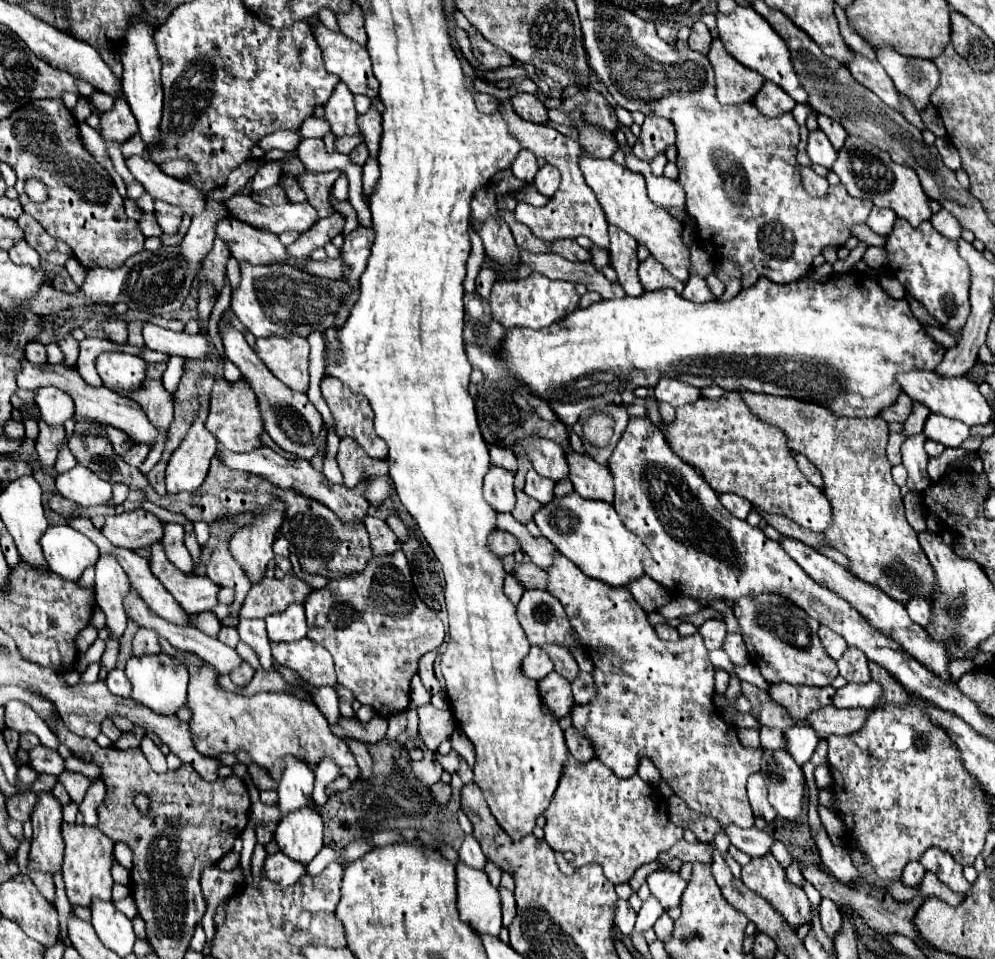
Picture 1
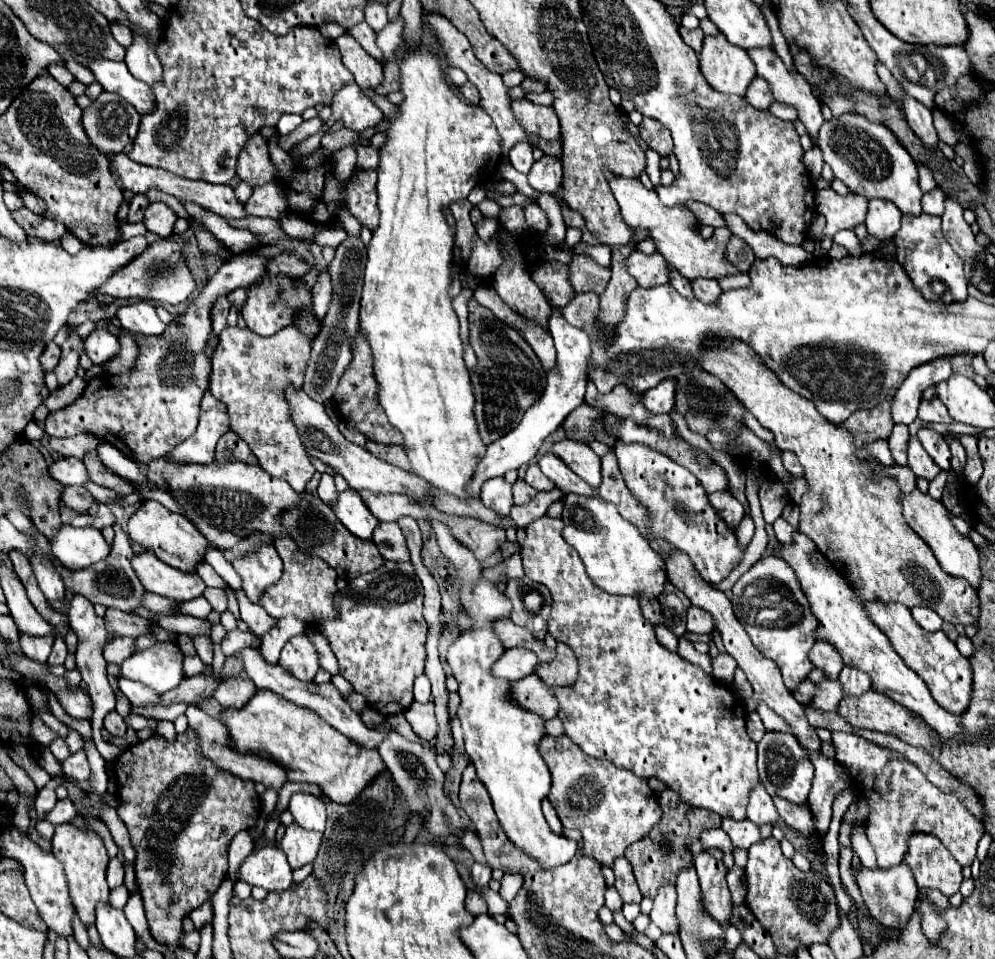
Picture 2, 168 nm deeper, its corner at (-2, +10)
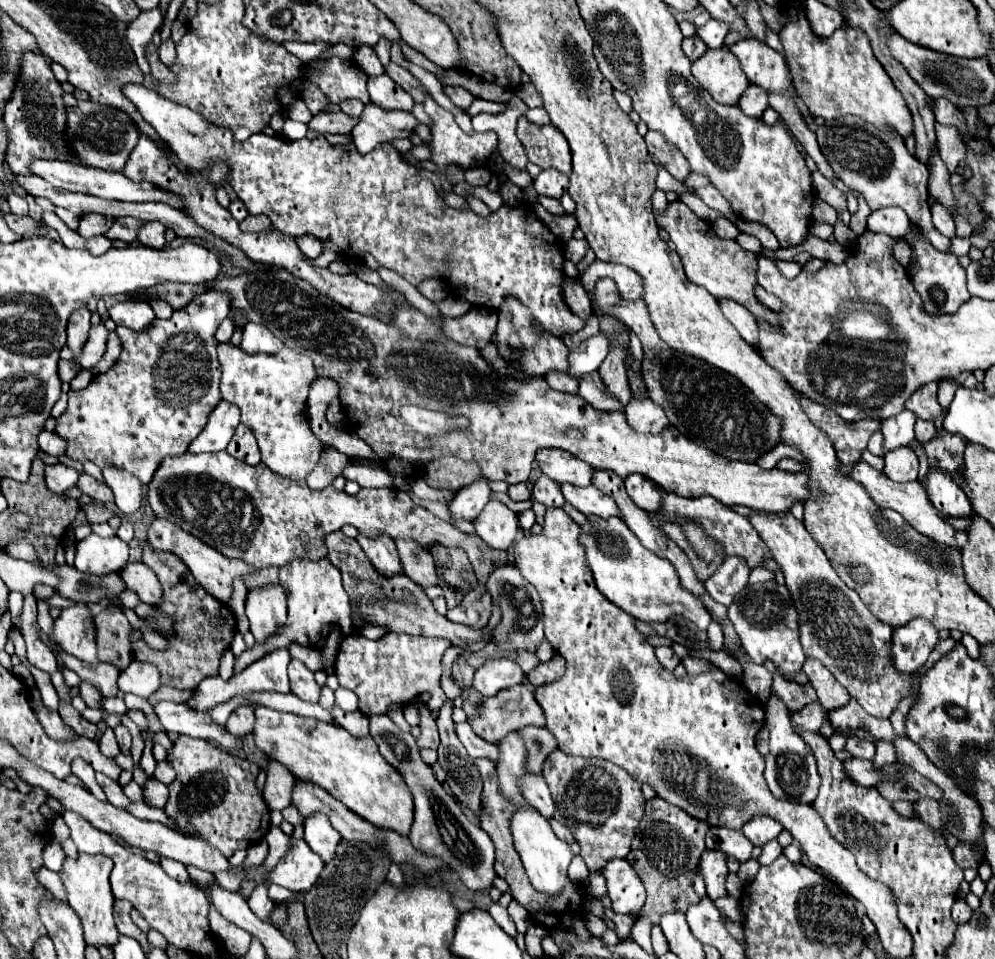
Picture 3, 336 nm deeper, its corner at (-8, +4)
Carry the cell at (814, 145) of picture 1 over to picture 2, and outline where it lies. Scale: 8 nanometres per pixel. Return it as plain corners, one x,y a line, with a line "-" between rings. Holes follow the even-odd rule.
772,48
746,50
756,64
756,74
770,84
776,102
790,104
798,112
798,120
806,126
810,136
818,136
824,120
808,120
808,112
820,112
820,102
812,94
812,86
796,70
788,70
780,56

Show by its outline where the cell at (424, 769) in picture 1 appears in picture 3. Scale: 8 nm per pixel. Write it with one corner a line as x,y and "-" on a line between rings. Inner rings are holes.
370,716
370,736
380,748
380,754
390,766
404,778
412,800
414,800
414,824
410,828
410,842
416,850
422,850
428,856
438,856
450,864
466,888
484,890
492,886
496,876
494,872
494,846
490,836
476,824
472,824
462,812
456,798
446,792
444,784
438,782
430,764
420,756
420,748
412,734
400,732
400,728
388,716

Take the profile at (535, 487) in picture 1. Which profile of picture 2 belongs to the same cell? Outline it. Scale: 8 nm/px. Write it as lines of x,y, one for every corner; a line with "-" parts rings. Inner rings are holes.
530,464
524,480
526,480
532,488
536,488
536,490
544,490
544,492
554,490
554,482
552,482
552,480
546,480
546,476
542,476
542,470
538,468
538,464

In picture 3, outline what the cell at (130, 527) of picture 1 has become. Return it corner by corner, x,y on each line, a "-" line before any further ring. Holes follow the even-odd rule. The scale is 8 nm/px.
154,518
146,530
146,542
152,550
158,550
158,552
172,552
176,554
186,566
188,570
192,572
192,576
196,578
196,582
208,592
212,594
214,598
218,598
220,602
228,602
230,594
232,594
232,580
234,578
242,578
244,574
252,574
256,572
256,568
248,566
246,562
242,560
230,560
226,556
222,556
218,550
210,548
208,544
204,544
202,540
198,540
196,536
184,532
178,524
170,522
170,520
164,520
164,518

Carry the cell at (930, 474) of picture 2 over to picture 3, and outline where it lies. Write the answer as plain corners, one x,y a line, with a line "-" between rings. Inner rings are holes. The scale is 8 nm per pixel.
930,468
924,480
924,488
932,504
948,516
970,516
972,506
964,496
964,490
940,468

